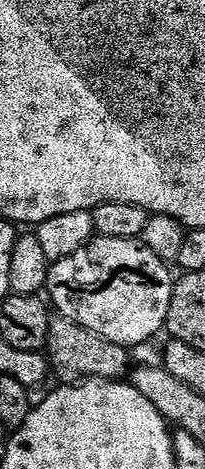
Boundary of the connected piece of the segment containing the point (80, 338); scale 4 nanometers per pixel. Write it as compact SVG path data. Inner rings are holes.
M52 317L45 357L49 370L63 384L78 384L88 380L123 380L132 365L128 347L118 346L85 328L76 326L68 318ZM131 362L131 363L130 363ZM128 365L128 366L127 366Z

